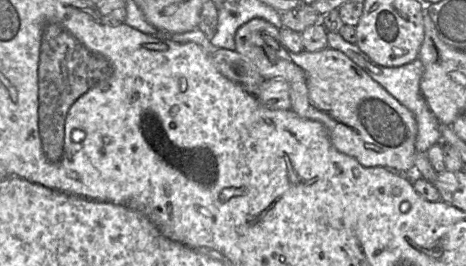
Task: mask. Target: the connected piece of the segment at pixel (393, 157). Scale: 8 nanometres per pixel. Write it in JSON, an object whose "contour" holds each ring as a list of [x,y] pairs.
{"contour":[[[261,18],[250,20],[237,30],[235,45],[236,52],[256,66],[265,80],[283,78],[288,82],[291,110],[302,118],[323,123],[336,150],[355,158],[364,167],[386,167],[398,173],[415,171],[418,126],[414,114],[346,54],[330,47],[318,52],[293,53],[283,44],[279,29]]]}

